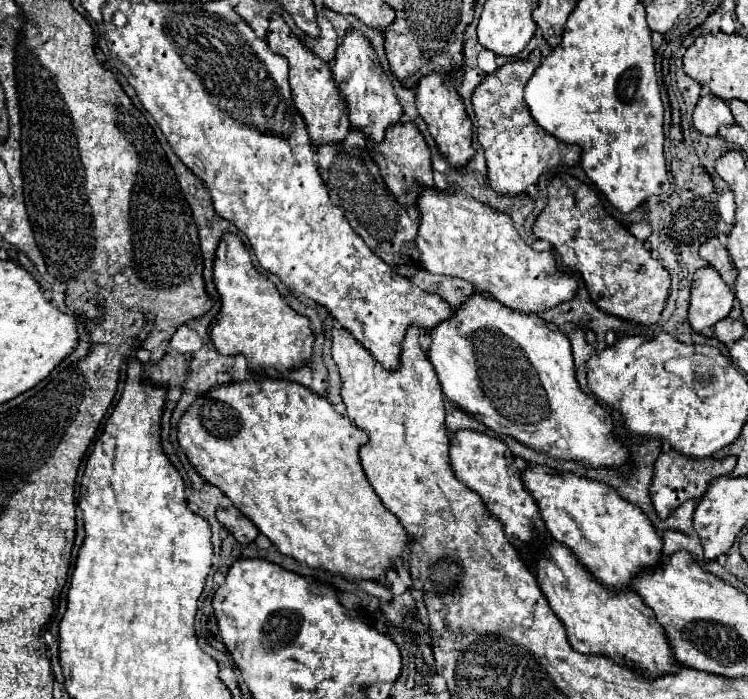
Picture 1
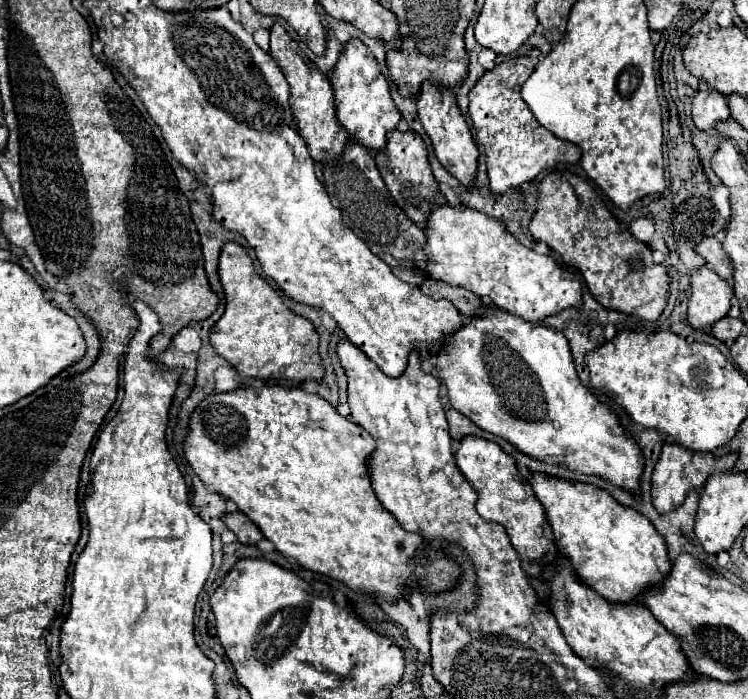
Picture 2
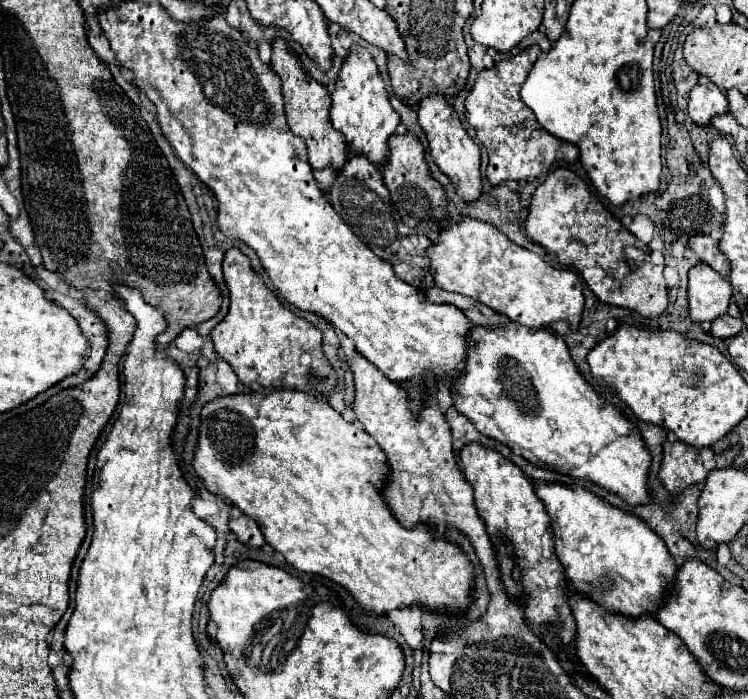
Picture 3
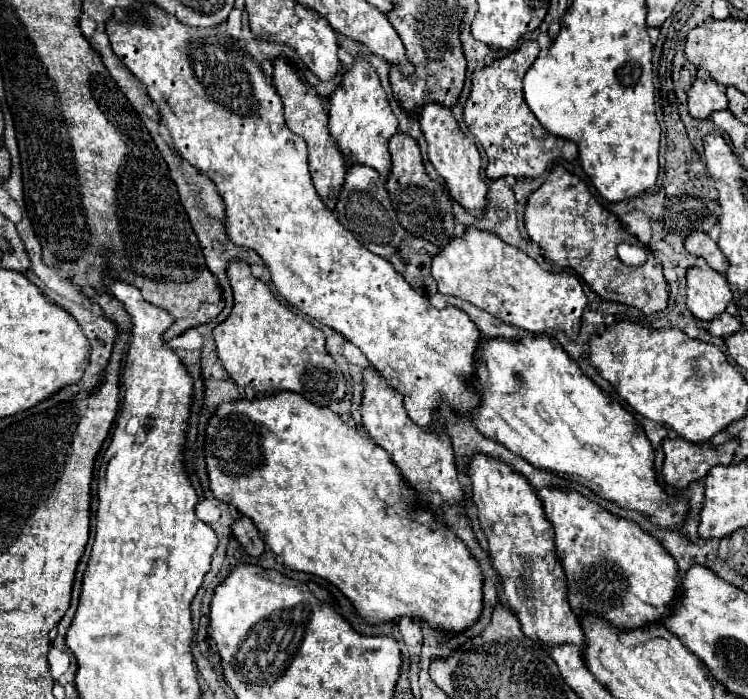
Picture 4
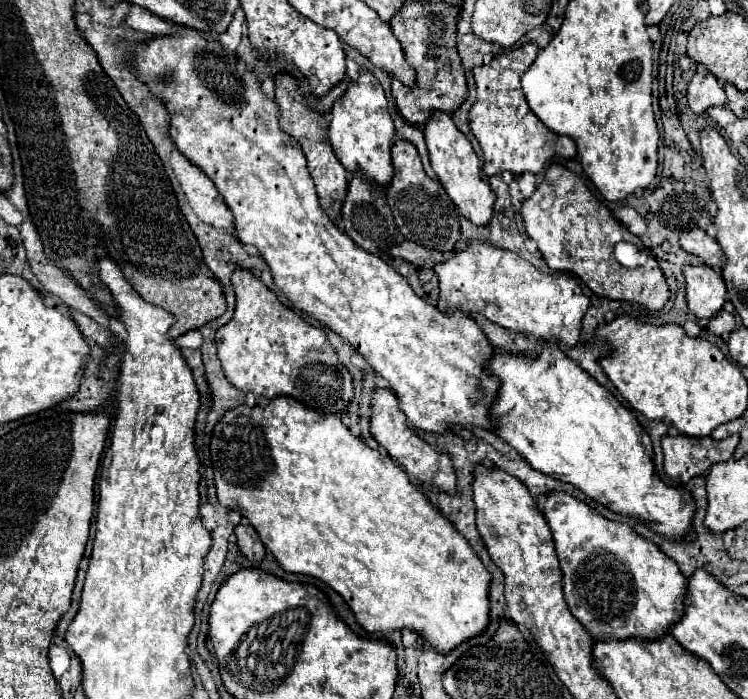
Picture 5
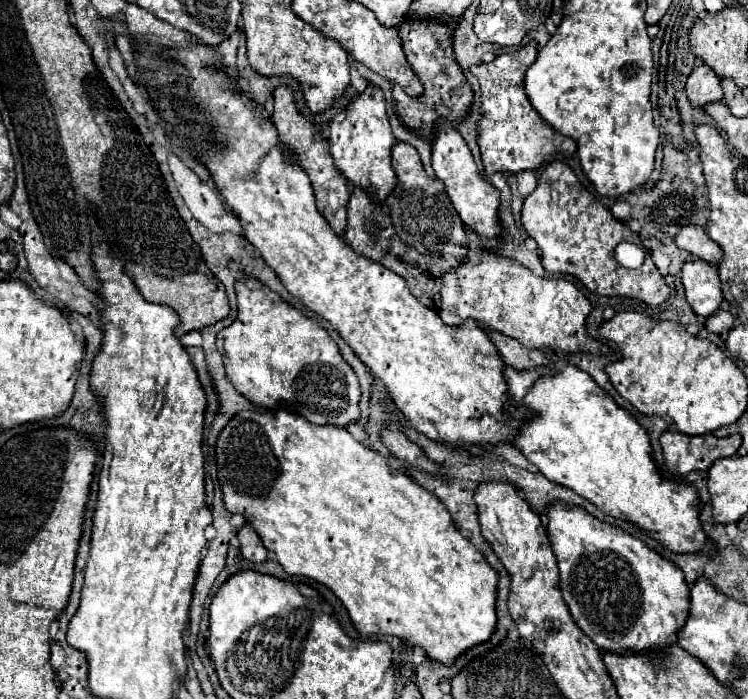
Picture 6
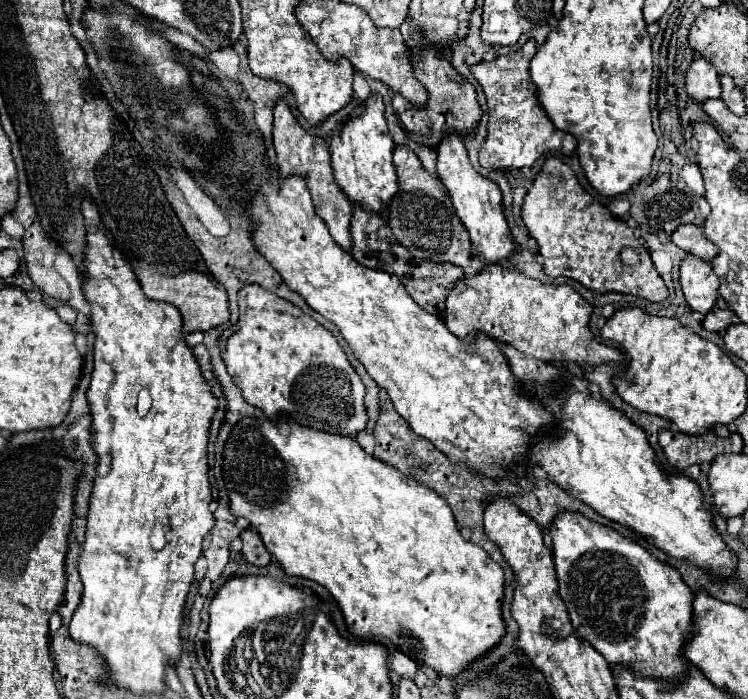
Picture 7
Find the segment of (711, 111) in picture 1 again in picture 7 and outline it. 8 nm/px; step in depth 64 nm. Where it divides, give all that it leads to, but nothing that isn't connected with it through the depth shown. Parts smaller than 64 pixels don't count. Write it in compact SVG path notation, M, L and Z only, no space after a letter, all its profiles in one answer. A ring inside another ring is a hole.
M696 56L696 60L690 64L686 70L686 92L696 102L720 98L720 78L708 60Z

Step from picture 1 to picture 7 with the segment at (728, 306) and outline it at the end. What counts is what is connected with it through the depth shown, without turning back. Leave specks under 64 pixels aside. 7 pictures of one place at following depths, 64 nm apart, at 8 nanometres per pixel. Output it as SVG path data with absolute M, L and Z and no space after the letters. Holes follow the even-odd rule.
M688 254L680 262L680 286L692 310L708 314L718 298L718 276L702 258Z

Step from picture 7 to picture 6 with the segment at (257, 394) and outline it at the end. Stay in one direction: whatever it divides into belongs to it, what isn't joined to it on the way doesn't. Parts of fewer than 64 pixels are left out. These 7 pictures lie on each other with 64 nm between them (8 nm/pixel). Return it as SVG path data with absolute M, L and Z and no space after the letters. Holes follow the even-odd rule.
M244 278L236 282L238 294L238 318L218 334L218 350L224 358L226 374L234 388L252 404L274 410L282 404L282 408L304 416L308 422L324 426L332 424L338 428L346 428L348 424L356 424L360 420L360 382L354 370L344 362L340 348L330 338L330 334L314 320L304 316L300 310L284 302L270 288L260 284L256 278Z

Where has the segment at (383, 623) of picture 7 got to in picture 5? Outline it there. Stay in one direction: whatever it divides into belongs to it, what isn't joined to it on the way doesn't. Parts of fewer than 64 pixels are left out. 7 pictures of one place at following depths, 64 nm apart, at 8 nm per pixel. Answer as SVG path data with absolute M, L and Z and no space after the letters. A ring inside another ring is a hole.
M274 398L266 408L260 406L238 406L224 414L224 418L216 424L212 440L210 440L210 456L214 466L214 480L218 490L218 502L230 510L238 510L258 532L264 546L274 554L274 558L280 562L280 566L286 572L292 574L306 574L312 578L318 578L326 582L330 588L334 588L350 606L350 610L356 616L356 622L366 632L402 632L410 630L418 636L422 636L436 652L448 654L454 648L458 648L462 642L468 642L470 638L482 634L490 622L490 600L488 600L488 588L492 574L484 568L482 560L476 556L468 540L456 532L452 522L440 514L440 510L430 502L430 498L412 484L412 478L398 468L398 464L380 448L370 448L366 440L354 436L338 416L320 416L318 412L312 412L304 408L294 398Z

